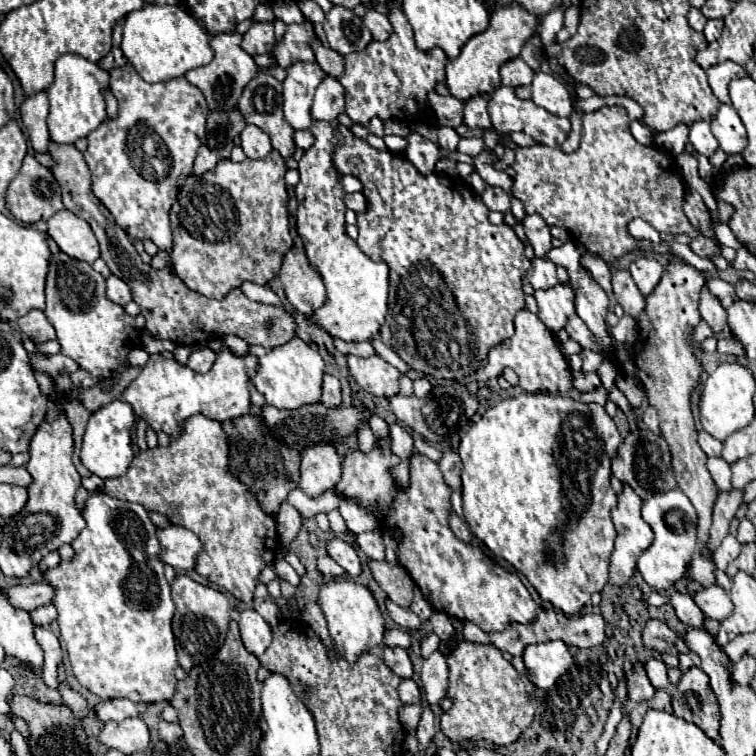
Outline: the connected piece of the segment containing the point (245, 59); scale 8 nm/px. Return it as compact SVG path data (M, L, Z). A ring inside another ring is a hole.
M223 32L211 38L211 48L213 48L213 60L207 66L195 68L191 72L185 74L185 78L189 80L189 84L197 86L211 112L231 112L237 108L237 100L243 92L243 88L249 84L251 78L257 76L257 64L253 62L253 58L241 48L241 34L233 34L233 32Z

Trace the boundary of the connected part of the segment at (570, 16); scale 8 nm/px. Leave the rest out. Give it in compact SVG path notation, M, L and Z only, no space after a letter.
M571 6L571 8L565 10L563 28L561 28L561 32L555 36L555 42L557 42L557 44L567 42L567 40L577 32L577 26L579 26L579 8L577 8L577 6Z

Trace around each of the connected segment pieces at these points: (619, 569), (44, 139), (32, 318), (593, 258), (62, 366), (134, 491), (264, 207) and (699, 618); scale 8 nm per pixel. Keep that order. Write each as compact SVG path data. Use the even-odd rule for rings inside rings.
M623 486L623 490L617 494L617 506L611 510L611 518L617 530L617 538L615 538L615 550L611 554L611 566L609 566L609 580L615 586L621 586L629 580L629 576L635 572L635 564L637 558L641 556L643 550L647 550L653 542L653 530L649 528L649 524L641 518L641 498L633 492L631 486Z
M39 92L35 96L29 96L21 104L21 118L25 124L25 130L29 134L31 146L35 152L49 152L49 130L47 130L47 114L49 114L49 104L45 92Z
M29 310L25 316L17 320L23 334L27 334L35 342L47 342L55 338L55 328L49 324L45 312L41 310Z
M587 252L585 256L582 256L580 263L582 267L597 280L597 284L607 292L611 294L611 272L609 272L609 266L597 256L597 254L591 254Z
M35 354L29 356L31 358L31 366L35 370L41 370L41 372L49 372L53 378L59 374L59 372L75 372L79 368L79 364L75 360L71 360L69 356L65 354L55 354L55 356L47 356L47 358L37 358Z
M195 414L195 416L187 418L183 422L181 434L177 438L173 438L169 446L157 446L157 448L147 448L147 450L139 452L133 458L131 468L127 470L125 476L105 482L105 494L119 498L119 500L127 500L127 502L137 502L149 512L163 514L171 524L183 526L183 528L195 532L195 536L203 544L201 552L195 558L195 570L203 578L207 578L211 584L229 590L241 602L253 600L257 576L265 566L269 566L273 562L279 538L287 546L303 526L301 514L289 502L281 504L275 520L273 520L273 516L267 516L263 512L263 508L259 506L259 502L247 492L247 488L243 488L243 484L239 484L227 472L227 438L223 436L223 428L219 422L215 422L203 414Z
M271 150L261 160L245 158L239 164L221 160L211 172L205 172L203 176L187 176L179 190L177 202L171 208L171 264L187 288L207 298L221 300L231 288L239 288L245 280L267 284L279 272L283 262L281 256L285 256L293 246L293 238L287 228L289 214L285 170L285 160L279 156L279 152Z
M673 592L671 596L671 606L677 612L677 618L685 624L685 626L693 626L693 628L701 628L705 614L699 610L699 606L693 602L693 598L689 594L681 594L681 592Z

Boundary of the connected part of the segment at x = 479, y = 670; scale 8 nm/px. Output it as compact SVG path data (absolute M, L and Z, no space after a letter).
M459 642L447 654L449 688L447 696L453 698L451 710L441 716L441 730L455 744L463 740L487 740L497 746L515 742L521 732L533 722L533 706L529 694L515 668L501 656L493 644Z

